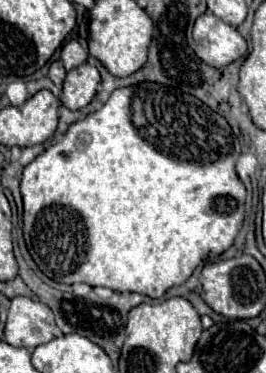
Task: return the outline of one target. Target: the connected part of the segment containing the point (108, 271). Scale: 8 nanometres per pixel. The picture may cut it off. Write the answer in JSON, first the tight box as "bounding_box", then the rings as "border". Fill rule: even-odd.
{"bounding_box":[20,83,246,299],"border":[[[138,83],[132,87],[116,89],[100,111],[90,113],[86,119],[72,123],[58,143],[48,147],[42,155],[38,155],[30,165],[24,167],[20,192],[24,208],[23,237],[26,239],[26,247],[32,259],[36,261],[38,269],[52,281],[70,283],[70,285],[88,283],[92,287],[100,285],[120,293],[132,291],[148,295],[152,299],[162,299],[170,287],[182,285],[204,259],[222,255],[234,243],[244,221],[244,199],[246,199],[246,189],[234,171],[238,155],[240,155],[240,143],[234,137],[226,119],[216,111],[212,111],[208,105],[204,105],[200,99],[158,83]]]}

